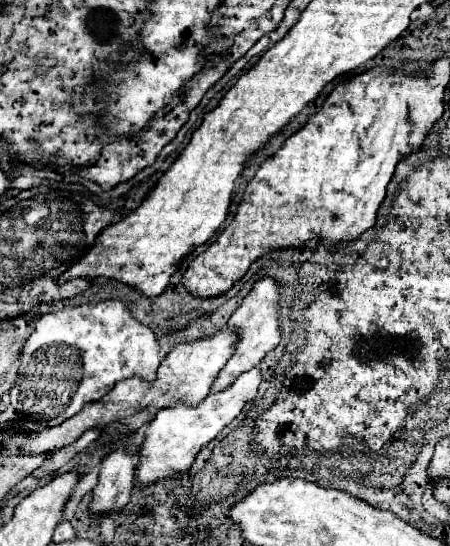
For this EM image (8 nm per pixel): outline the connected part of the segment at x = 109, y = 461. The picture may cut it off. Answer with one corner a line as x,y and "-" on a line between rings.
117,448
101,460
99,482
91,500
91,510
95,514
119,510
129,502
135,484
135,464
137,456
127,454
125,448

